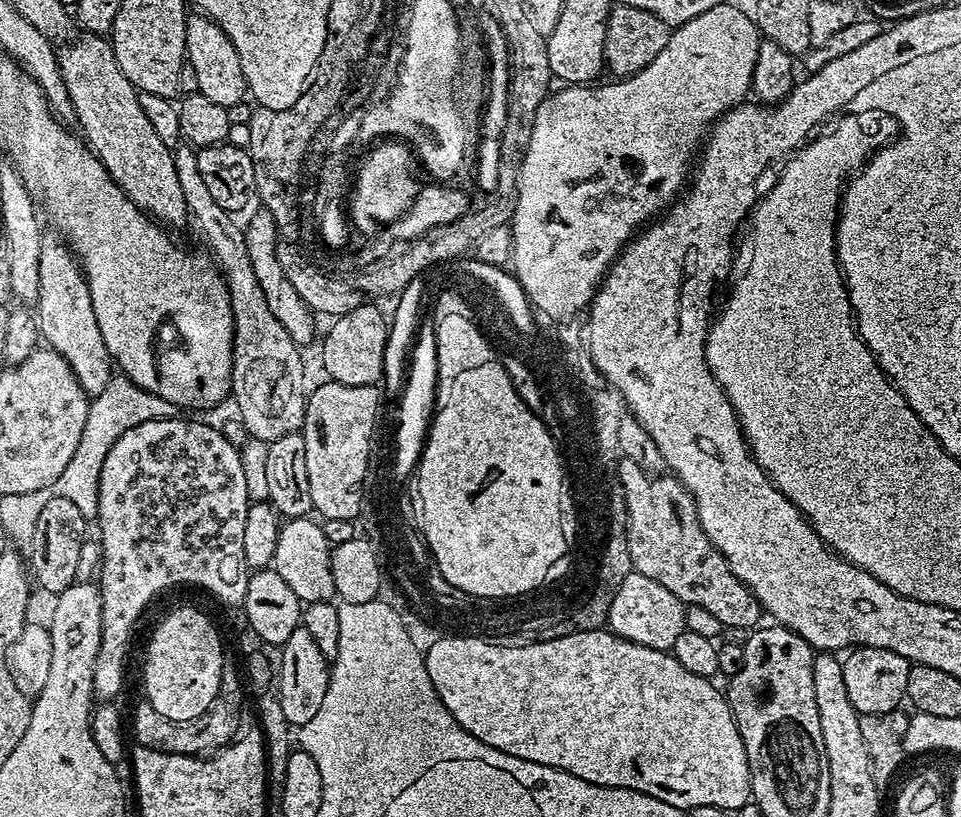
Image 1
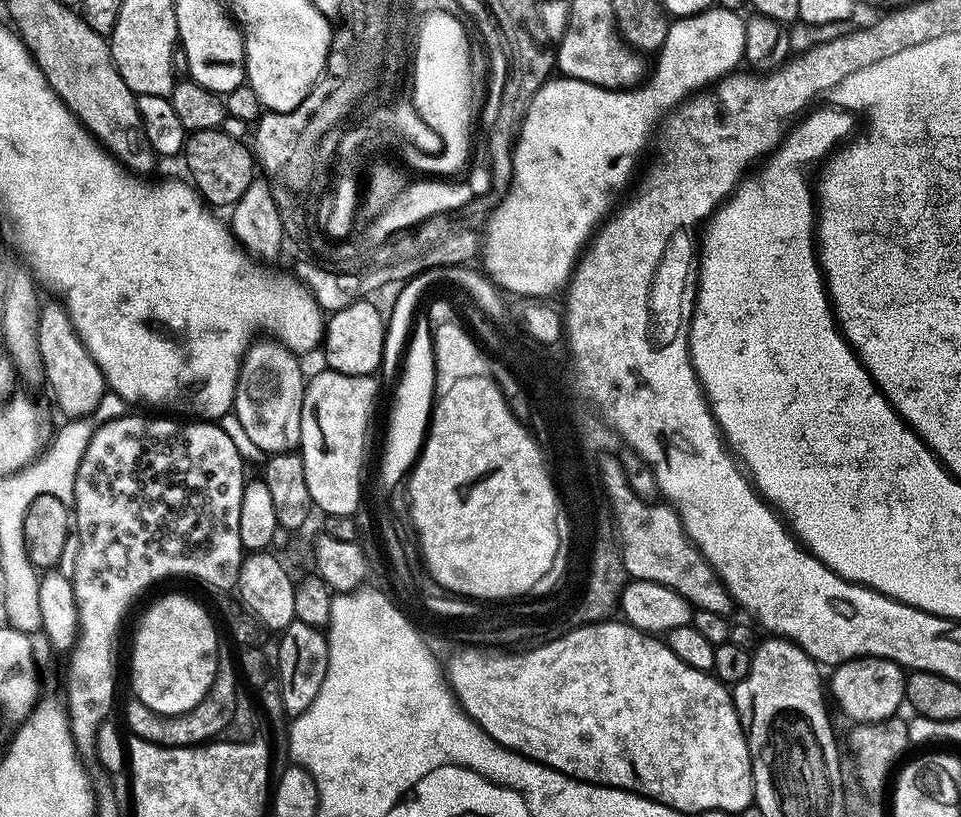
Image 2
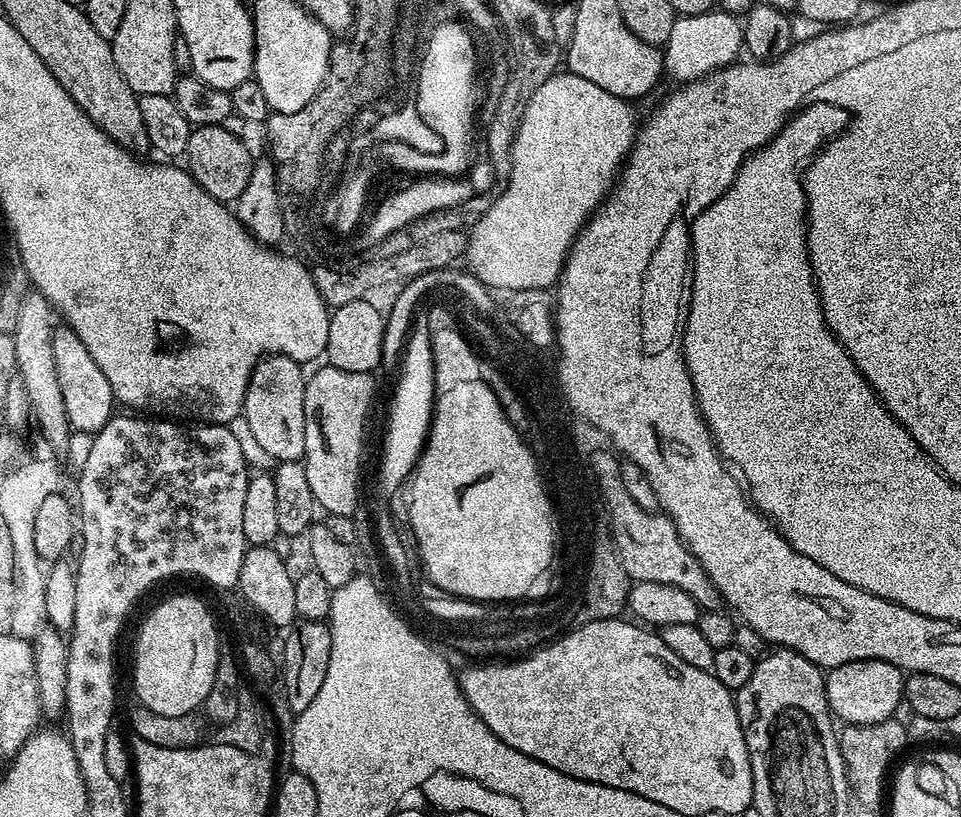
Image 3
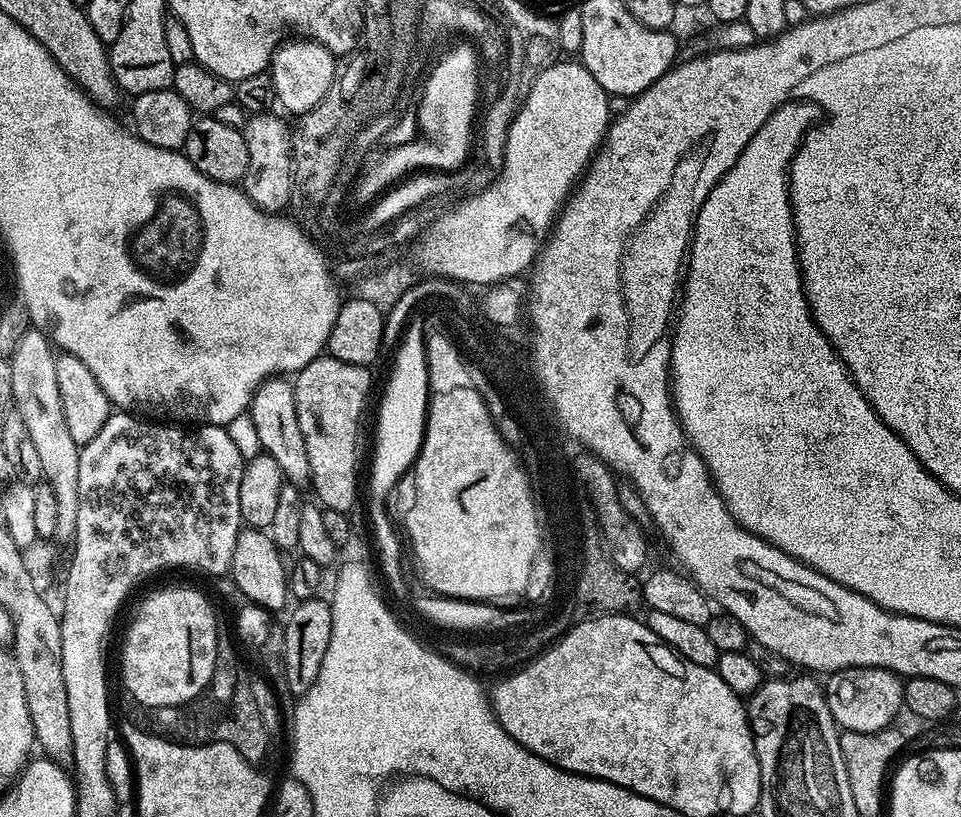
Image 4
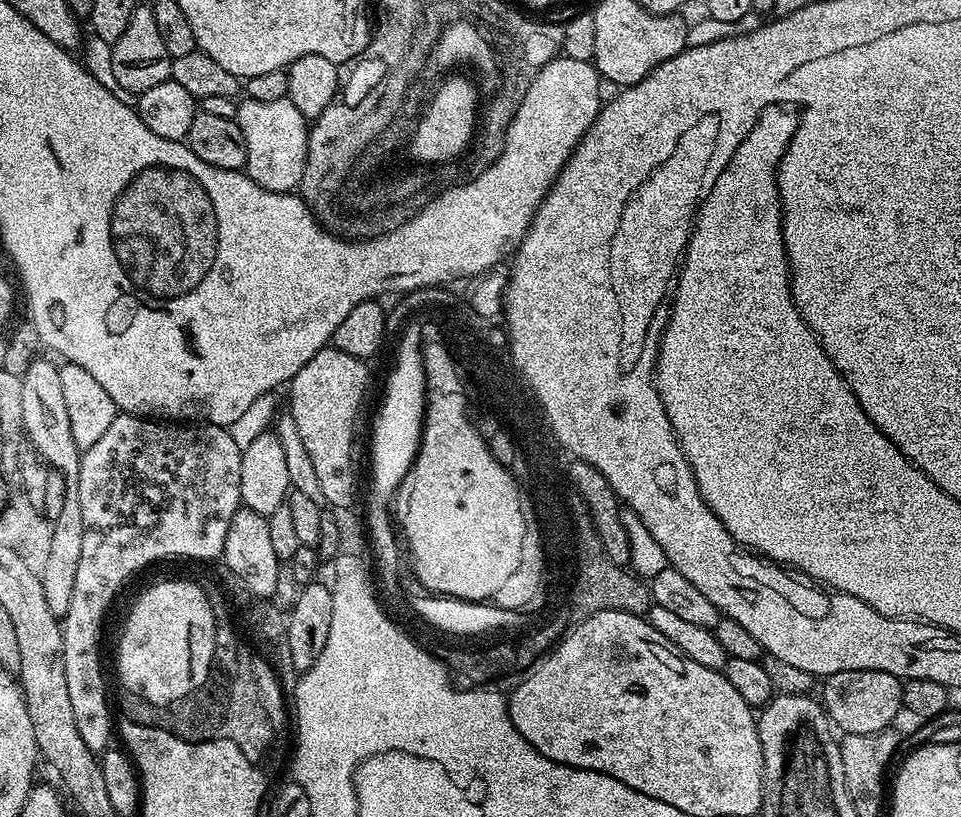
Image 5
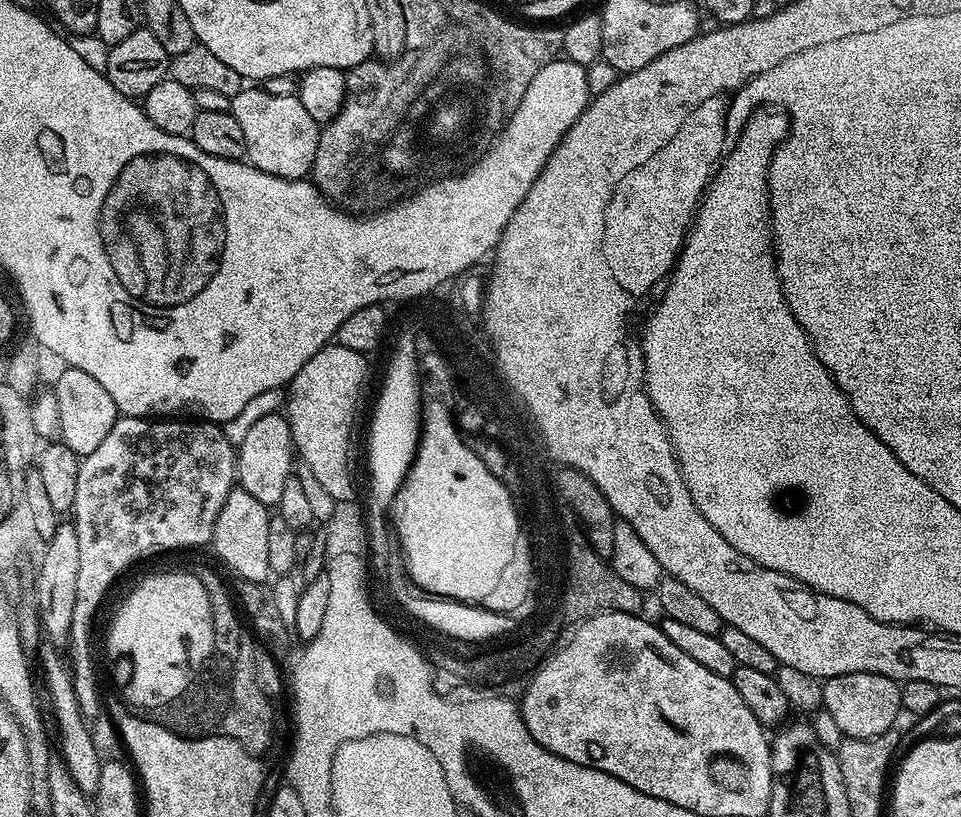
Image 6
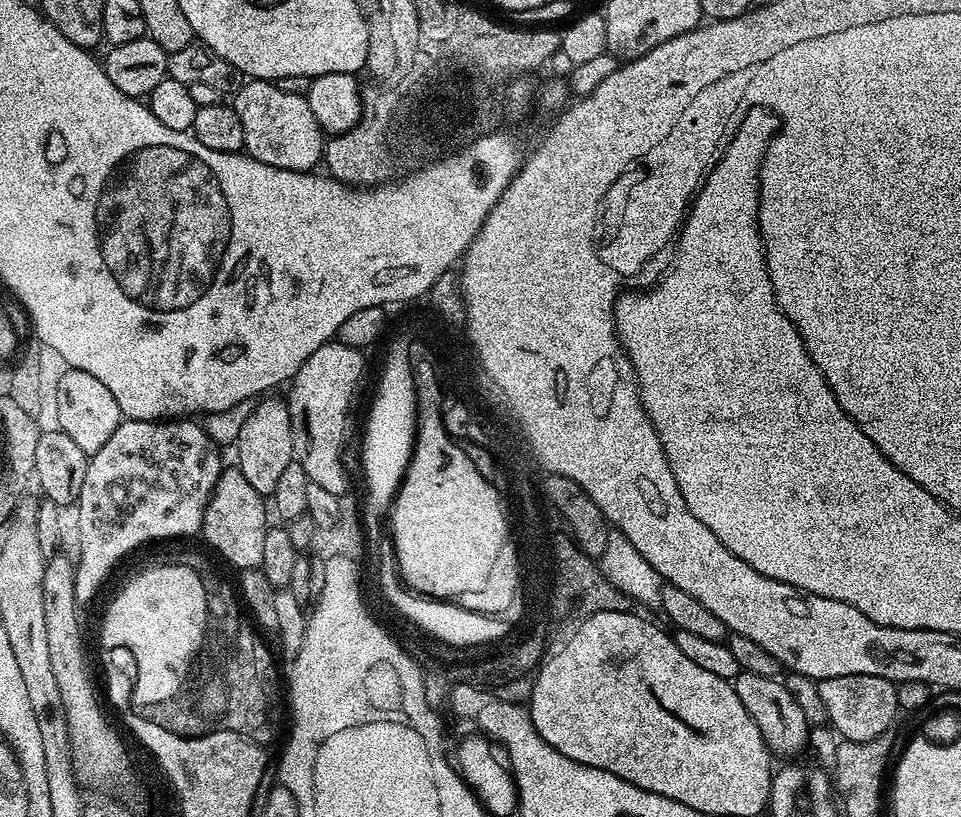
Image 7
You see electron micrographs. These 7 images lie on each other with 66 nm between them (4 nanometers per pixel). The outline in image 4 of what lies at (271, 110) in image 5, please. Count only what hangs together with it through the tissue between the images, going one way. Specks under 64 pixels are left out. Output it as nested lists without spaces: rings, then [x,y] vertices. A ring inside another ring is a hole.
[[[271,114],[253,115],[246,125],[250,162],[242,181],[244,193],[256,207],[269,214],[280,214],[289,207],[292,198],[293,133],[285,117]]]

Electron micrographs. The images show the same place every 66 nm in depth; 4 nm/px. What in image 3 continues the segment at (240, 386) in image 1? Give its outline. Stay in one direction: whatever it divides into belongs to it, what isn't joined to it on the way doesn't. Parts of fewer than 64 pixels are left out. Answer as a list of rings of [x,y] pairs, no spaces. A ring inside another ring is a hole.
[[[269,354],[256,361],[244,391],[242,419],[273,461],[303,461],[306,446],[306,372],[289,356]]]

